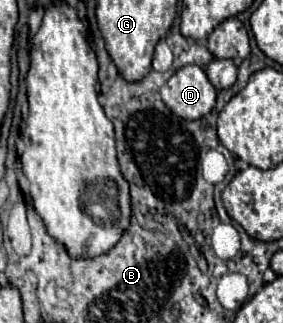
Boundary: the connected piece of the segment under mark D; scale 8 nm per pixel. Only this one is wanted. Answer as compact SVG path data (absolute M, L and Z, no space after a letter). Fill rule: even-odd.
M198 65L178 69L162 87L164 105L180 119L194 121L208 115L216 105L216 89Z

